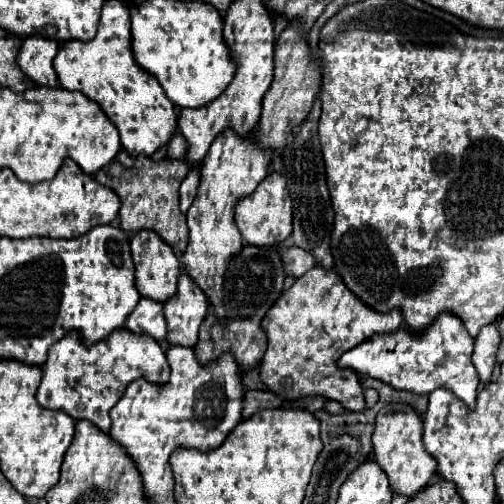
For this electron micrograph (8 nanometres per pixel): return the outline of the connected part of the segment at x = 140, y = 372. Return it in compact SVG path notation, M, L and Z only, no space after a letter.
M115 329L107 339L87 347L77 333L67 333L49 347L49 357L41 367L43 379L37 389L37 401L51 411L63 411L71 419L87 419L103 433L109 431L111 407L123 397L123 391L135 379L163 385L169 379L169 363L163 347L149 335L135 335L127 329Z

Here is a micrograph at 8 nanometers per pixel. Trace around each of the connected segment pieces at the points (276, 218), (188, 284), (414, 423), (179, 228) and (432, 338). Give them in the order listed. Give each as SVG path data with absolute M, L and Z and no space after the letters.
M269 173L257 187L257 191L235 205L235 223L245 239L247 245L267 247L279 245L291 235L291 221L293 221L293 203L287 191L287 183L279 173Z
M189 275L179 277L179 291L163 305L167 319L167 345L195 347L199 341L199 325L207 315L209 303L205 293L195 287Z
M381 409L375 417L371 443L371 459L387 473L393 493L401 493L411 499L431 483L435 475L435 459L423 447L423 421L417 411L407 409L403 413L387 413L387 409Z
M139 157L135 159L135 165L131 169L125 169L119 161L109 163L95 175L95 181L105 187L111 187L119 195L121 199L119 219L121 219L121 229L125 233L133 235L141 229L149 229L155 231L175 251L185 251L189 235L187 235L185 215L179 209L179 185L187 177L187 173L189 169L185 161L163 159L155 163L149 157Z
M451 313L439 315L431 327L421 335L413 335L407 329L399 329L391 335L375 335L369 341L349 349L341 355L337 367L351 369L357 375L367 375L391 385L397 391L411 391L415 395L427 395L439 387L449 389L459 401L463 401L469 411L475 409L479 375L471 363L473 337L465 331L459 317Z

